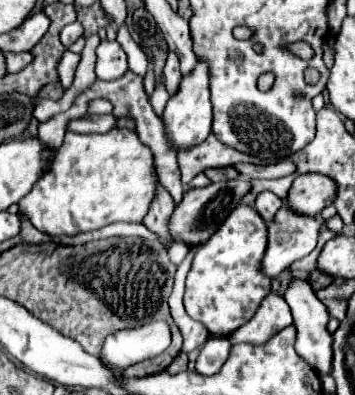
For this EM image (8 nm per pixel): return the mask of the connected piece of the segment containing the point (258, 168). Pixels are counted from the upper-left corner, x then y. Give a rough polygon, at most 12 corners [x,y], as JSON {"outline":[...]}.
{"outline":[[292,160],[236,164],[242,178],[282,178],[296,172]]}

